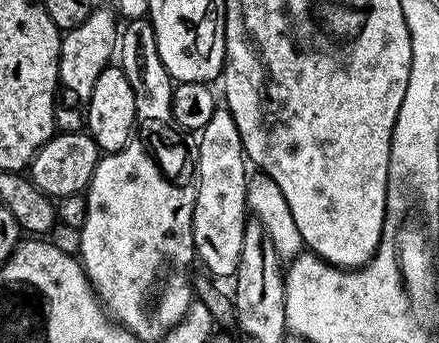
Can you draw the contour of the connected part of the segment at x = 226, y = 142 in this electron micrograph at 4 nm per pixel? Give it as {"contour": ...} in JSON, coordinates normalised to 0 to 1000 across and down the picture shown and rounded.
{"contour":[[[492,312],[485,347],[451,379],[449,431],[444,440],[444,601],[440,603],[440,708],[451,770],[465,773],[483,810],[533,810],[540,778],[549,767],[549,708],[558,708],[558,662],[567,641],[563,606],[563,522],[567,472],[554,440],[549,394],[540,382],[540,359],[531,359],[531,335],[515,312]]]}

